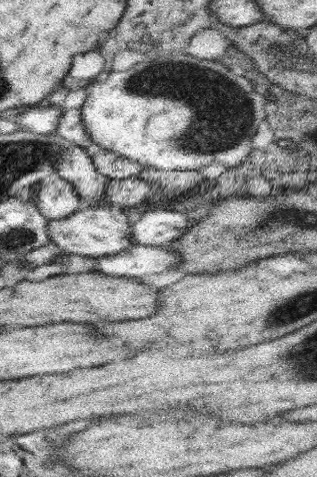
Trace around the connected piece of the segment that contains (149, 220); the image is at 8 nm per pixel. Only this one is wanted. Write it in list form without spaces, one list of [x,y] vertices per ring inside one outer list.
[[[167,210],[141,211],[134,219],[131,218],[130,226],[132,226],[132,229],[130,230],[130,238],[132,238],[132,242],[135,245],[166,246],[173,242],[180,234],[183,234],[186,228],[193,223],[196,223],[193,216],[181,214],[181,212],[167,212]]]

